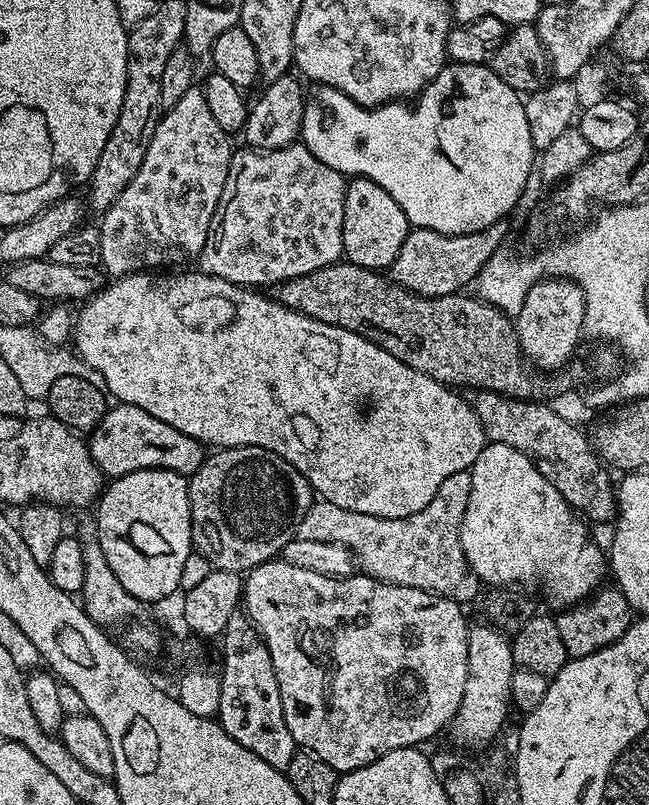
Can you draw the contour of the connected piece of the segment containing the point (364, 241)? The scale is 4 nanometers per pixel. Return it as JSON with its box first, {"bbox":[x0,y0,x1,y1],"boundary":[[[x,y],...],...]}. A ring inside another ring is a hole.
{"bbox":[342,176,410,270],"boundary":[[[357,176],[348,180],[346,210],[342,218],[342,242],[347,263],[373,270],[388,270],[402,249],[410,225],[402,206],[378,186],[378,182]]]}

